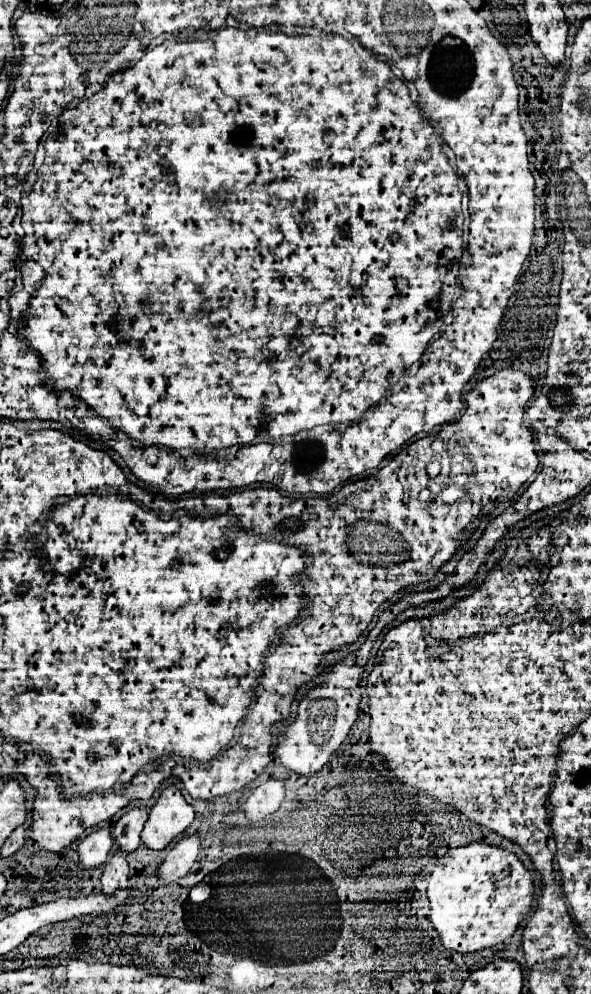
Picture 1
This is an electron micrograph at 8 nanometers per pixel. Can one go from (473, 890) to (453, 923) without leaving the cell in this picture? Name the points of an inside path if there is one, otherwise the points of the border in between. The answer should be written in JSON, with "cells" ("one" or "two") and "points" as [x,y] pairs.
{"cells":"one","points":[[457,910]]}

